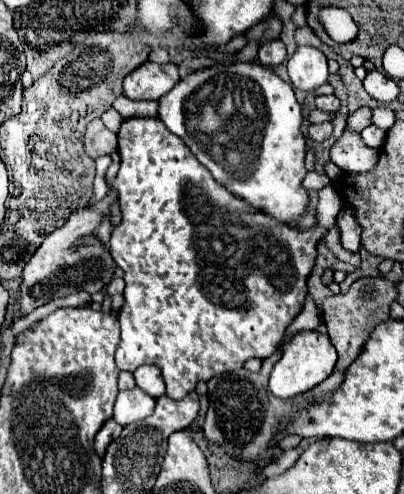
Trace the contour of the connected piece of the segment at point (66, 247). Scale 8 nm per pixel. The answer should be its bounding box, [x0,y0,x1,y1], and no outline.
[19,190,117,314]

